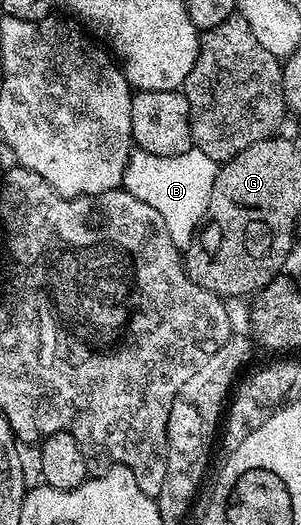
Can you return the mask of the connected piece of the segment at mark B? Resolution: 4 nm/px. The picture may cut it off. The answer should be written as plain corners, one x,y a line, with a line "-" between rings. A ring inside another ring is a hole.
195,147
173,157
136,151
128,159
123,188
130,195
142,199
142,203
150,203
150,207
162,215
162,223
166,223
170,239
174,239
176,245
187,247
208,216
210,191
214,187
217,168
217,162
212,161
210,155
202,155
202,151

